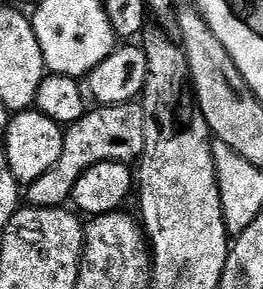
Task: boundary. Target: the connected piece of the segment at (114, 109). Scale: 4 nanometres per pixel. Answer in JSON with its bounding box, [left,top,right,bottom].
[26,102,150,208]

